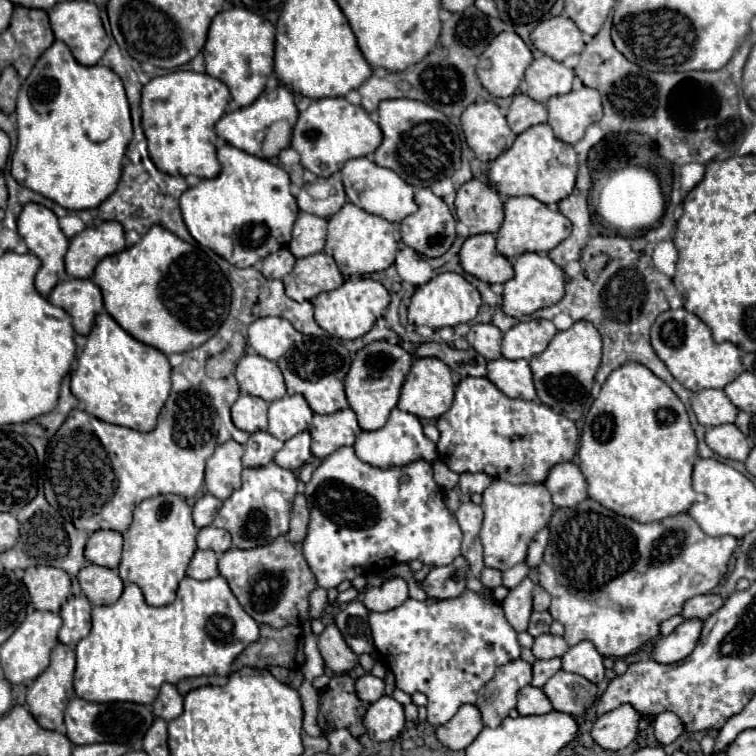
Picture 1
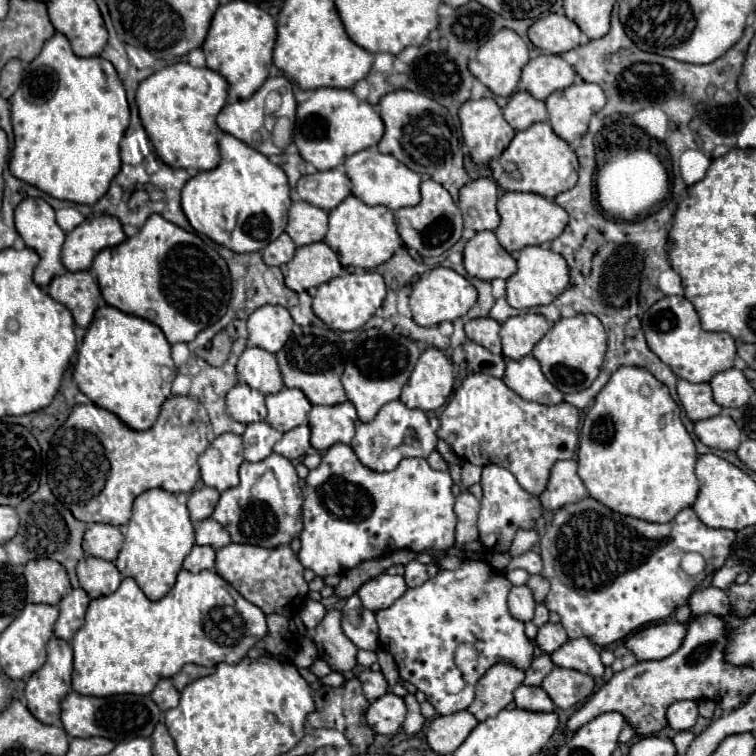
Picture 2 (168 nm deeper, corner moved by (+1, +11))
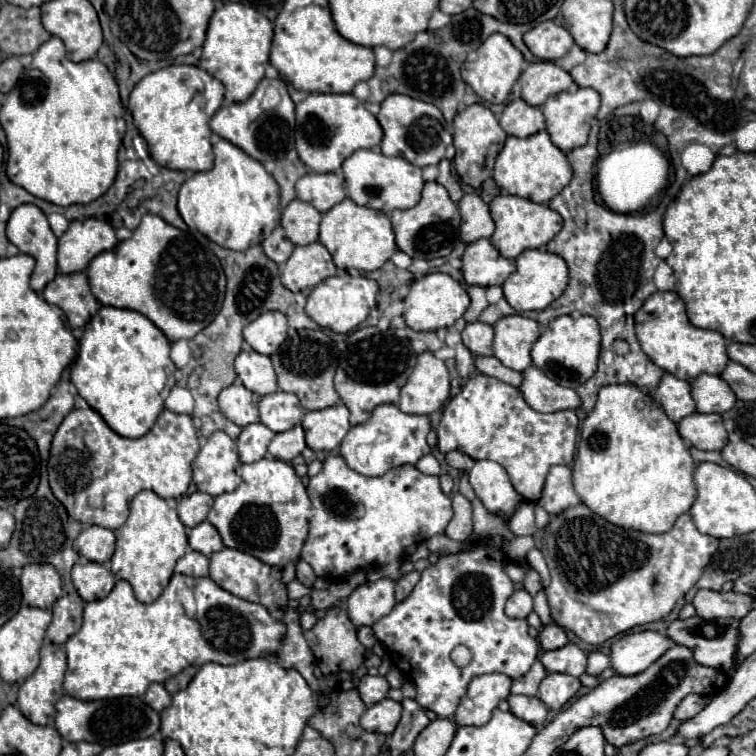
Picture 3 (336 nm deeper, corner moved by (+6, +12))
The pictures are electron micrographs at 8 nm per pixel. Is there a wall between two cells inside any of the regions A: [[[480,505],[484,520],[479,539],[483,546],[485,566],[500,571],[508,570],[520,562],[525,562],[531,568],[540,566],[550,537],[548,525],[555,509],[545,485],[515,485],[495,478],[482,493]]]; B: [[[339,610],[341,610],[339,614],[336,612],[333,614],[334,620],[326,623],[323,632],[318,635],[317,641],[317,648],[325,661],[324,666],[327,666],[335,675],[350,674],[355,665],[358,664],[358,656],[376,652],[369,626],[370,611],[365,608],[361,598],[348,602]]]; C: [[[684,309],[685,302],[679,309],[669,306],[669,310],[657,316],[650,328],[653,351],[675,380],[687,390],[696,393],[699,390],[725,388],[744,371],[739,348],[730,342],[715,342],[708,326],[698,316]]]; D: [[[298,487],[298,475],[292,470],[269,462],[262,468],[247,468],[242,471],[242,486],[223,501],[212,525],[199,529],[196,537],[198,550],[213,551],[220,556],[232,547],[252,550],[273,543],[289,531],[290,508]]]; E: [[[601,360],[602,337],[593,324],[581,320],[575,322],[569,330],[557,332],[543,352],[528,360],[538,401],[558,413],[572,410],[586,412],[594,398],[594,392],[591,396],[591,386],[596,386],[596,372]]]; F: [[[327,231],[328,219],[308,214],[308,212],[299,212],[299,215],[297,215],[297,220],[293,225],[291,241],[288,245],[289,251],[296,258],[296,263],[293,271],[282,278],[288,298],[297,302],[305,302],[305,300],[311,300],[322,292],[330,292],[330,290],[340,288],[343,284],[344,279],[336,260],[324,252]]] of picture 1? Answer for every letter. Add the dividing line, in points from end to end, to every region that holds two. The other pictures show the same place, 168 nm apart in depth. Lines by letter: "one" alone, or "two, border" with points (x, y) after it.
A: two, border (547, 527), (543, 527), (530, 540), (524, 561)
B: two, border (333, 620), (344, 642), (357, 656)
C: one
D: two, border (212, 525), (221, 527), (230, 536), (232, 546)
E: one
F: two, border (323, 251), (309, 255), (296, 259)

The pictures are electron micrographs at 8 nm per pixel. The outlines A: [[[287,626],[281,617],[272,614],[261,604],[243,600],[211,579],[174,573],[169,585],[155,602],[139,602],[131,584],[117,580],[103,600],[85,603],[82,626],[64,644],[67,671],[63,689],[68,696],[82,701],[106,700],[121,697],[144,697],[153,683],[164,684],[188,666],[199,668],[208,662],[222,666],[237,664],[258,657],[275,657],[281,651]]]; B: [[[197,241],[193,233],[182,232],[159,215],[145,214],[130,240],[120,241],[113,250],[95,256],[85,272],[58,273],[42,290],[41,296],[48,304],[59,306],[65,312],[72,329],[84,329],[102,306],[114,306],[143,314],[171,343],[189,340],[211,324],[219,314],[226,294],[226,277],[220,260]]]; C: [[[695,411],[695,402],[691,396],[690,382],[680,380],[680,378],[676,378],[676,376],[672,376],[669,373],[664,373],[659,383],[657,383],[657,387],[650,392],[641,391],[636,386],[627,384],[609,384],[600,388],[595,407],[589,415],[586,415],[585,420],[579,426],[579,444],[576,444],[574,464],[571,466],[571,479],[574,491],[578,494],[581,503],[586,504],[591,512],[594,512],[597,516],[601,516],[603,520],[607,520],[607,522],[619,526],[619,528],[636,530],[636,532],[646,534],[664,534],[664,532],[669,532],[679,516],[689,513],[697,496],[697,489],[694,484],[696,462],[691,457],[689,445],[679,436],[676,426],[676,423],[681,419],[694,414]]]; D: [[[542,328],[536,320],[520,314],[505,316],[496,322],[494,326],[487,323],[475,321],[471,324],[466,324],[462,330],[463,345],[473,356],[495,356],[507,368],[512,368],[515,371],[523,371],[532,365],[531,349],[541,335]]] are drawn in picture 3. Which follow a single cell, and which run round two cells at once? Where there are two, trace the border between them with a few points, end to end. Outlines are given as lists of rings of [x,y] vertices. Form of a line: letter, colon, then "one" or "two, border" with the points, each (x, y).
A: one
B: two, border (85, 272), (92, 295), (102, 305)
C: two, border (649, 392), (662, 411), (676, 422)
D: two, border (493, 326), (492, 352), (494, 355)

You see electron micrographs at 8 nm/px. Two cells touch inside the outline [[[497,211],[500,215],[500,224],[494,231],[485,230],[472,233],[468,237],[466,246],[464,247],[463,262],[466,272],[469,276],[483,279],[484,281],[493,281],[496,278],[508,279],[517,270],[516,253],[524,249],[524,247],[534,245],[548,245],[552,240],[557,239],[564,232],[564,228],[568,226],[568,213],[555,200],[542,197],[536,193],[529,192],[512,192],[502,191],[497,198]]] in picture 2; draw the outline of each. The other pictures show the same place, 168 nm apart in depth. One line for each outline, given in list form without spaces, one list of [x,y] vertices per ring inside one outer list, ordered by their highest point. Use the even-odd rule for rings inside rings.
[[[502,191],[497,198],[497,211],[500,224],[494,233],[500,245],[513,255],[524,247],[548,245],[564,232],[569,222],[568,213],[555,200],[536,193]]]
[[[485,230],[475,232],[472,233],[471,236],[474,237],[472,237],[472,239],[468,237],[463,250],[464,267],[469,276],[491,282],[496,278],[508,279],[513,273],[516,273],[516,255],[508,253],[508,251],[500,245],[494,231]]]

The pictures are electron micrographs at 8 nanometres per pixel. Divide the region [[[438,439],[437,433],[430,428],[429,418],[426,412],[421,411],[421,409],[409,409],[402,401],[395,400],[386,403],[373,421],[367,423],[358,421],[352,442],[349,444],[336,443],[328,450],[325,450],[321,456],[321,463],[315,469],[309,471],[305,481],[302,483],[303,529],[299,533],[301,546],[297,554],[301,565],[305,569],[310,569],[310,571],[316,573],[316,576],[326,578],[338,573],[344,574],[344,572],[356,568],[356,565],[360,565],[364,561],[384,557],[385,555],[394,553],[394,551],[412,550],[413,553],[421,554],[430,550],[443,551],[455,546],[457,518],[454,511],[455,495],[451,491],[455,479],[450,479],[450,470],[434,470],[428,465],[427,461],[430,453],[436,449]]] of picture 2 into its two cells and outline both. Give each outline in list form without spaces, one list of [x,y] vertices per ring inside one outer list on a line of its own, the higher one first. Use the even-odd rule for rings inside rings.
[[[395,400],[386,403],[373,421],[358,421],[355,436],[349,444],[363,465],[374,471],[383,472],[392,471],[401,459],[427,459],[436,449],[438,439],[437,433],[430,428],[426,412],[421,409],[409,409],[402,401]]]
[[[336,443],[325,450],[321,463],[311,469],[302,483],[303,529],[299,561],[318,577],[326,578],[356,568],[364,561],[384,557],[394,551],[412,550],[421,554],[430,550],[446,550],[456,545],[457,518],[455,495],[451,488],[450,470],[434,470],[427,459],[405,458],[392,471],[374,471],[363,465],[350,444]]]

